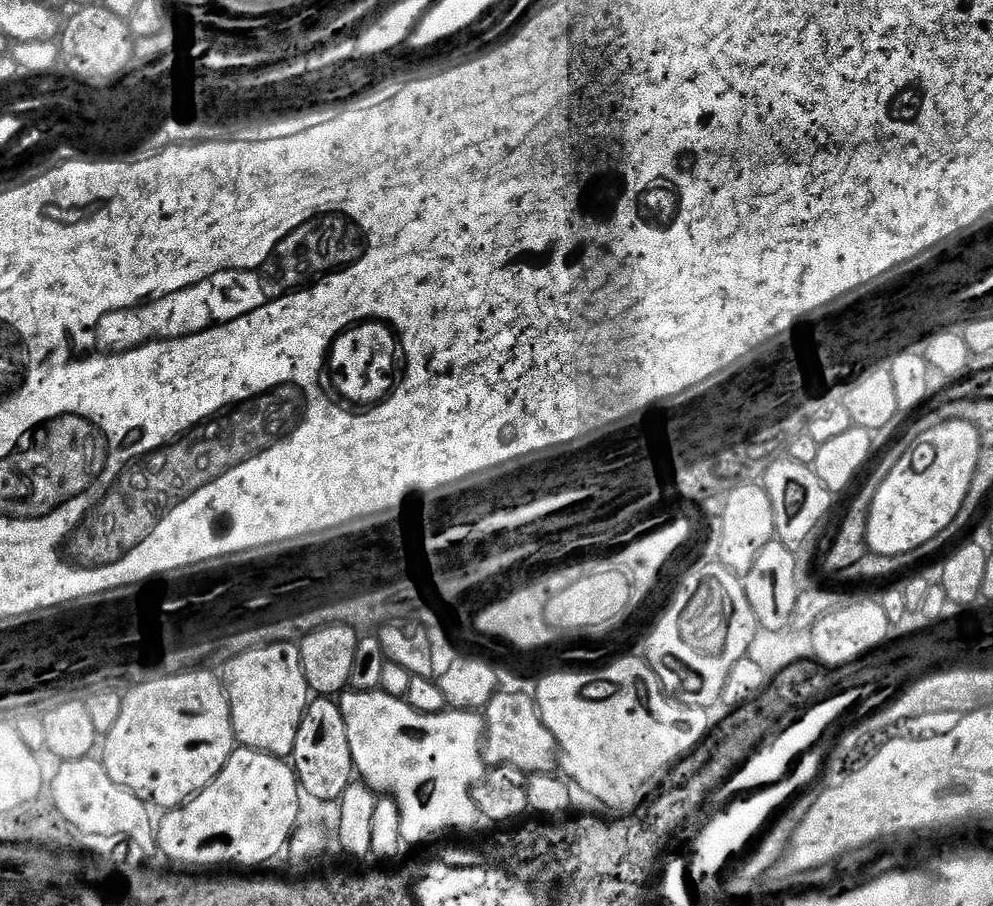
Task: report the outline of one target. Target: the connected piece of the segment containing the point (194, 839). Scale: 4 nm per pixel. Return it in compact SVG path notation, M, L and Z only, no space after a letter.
M237 747L230 754L226 766L220 773L191 800L163 813L164 821L158 824L160 851L176 864L185 864L185 869L220 868L223 864L241 864L252 868L255 864L264 864L287 849L292 833L296 831L300 820L300 800L302 789L296 778L296 769L287 759L271 756L253 748Z

